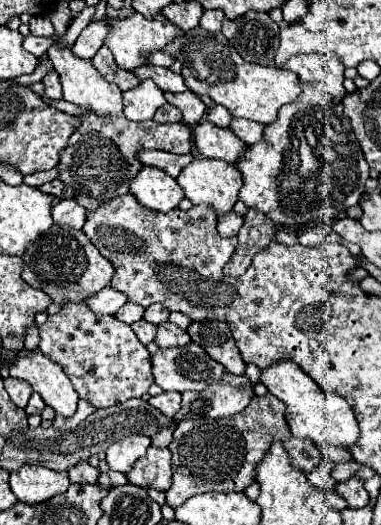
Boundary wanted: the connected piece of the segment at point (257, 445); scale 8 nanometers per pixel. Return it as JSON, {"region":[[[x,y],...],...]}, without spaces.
{"region":[[[267,393],[263,397],[253,397],[247,409],[243,409],[241,413],[231,415],[227,419],[219,419],[219,421],[185,419],[185,421],[181,421],[173,433],[173,441],[169,443],[169,451],[173,453],[173,485],[165,493],[167,505],[175,509],[181,503],[185,503],[189,497],[207,493],[207,491],[245,491],[255,481],[257,463],[261,461],[261,457],[265,457],[269,453],[269,447],[275,441],[279,441],[285,447],[285,451],[291,459],[291,467],[295,467],[303,473],[311,473],[321,463],[321,453],[311,441],[295,439],[291,435],[289,425],[285,423],[285,405],[281,399],[275,399],[275,395],[271,395],[271,393]]]}

